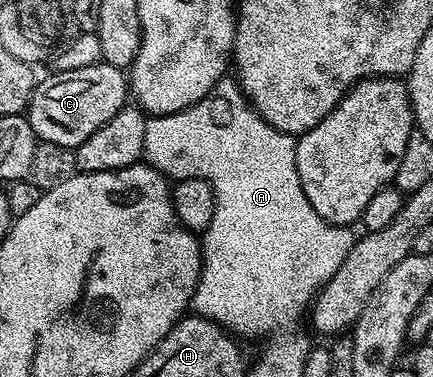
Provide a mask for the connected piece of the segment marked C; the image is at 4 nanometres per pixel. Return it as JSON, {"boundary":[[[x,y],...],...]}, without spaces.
{"boundary":[[[97,61],[92,67],[80,67],[80,71],[51,74],[35,84],[28,106],[30,126],[39,141],[60,143],[60,147],[75,150],[88,135],[96,135],[96,131],[128,103],[127,74],[106,61]]]}

